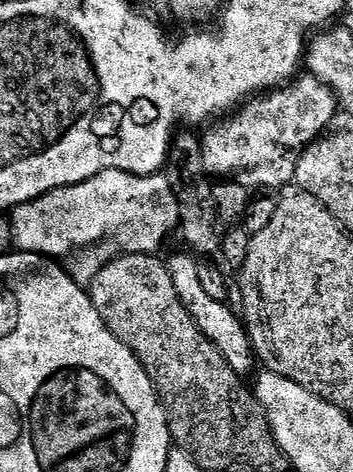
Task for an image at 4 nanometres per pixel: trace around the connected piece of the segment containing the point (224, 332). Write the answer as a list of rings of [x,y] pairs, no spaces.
[[[182,251],[178,256],[168,257],[167,260],[171,282],[175,282],[175,294],[179,294],[179,302],[183,302],[187,314],[191,314],[195,326],[199,326],[199,330],[205,335],[207,342],[211,342],[211,346],[215,346],[215,350],[219,350],[219,354],[223,354],[227,366],[231,366],[231,370],[235,370],[238,376],[248,377],[248,372],[254,371],[253,340],[249,337],[244,322],[240,320],[242,317],[233,312],[226,302],[215,302],[215,298],[210,298],[205,293],[199,279],[198,257],[188,251]]]

